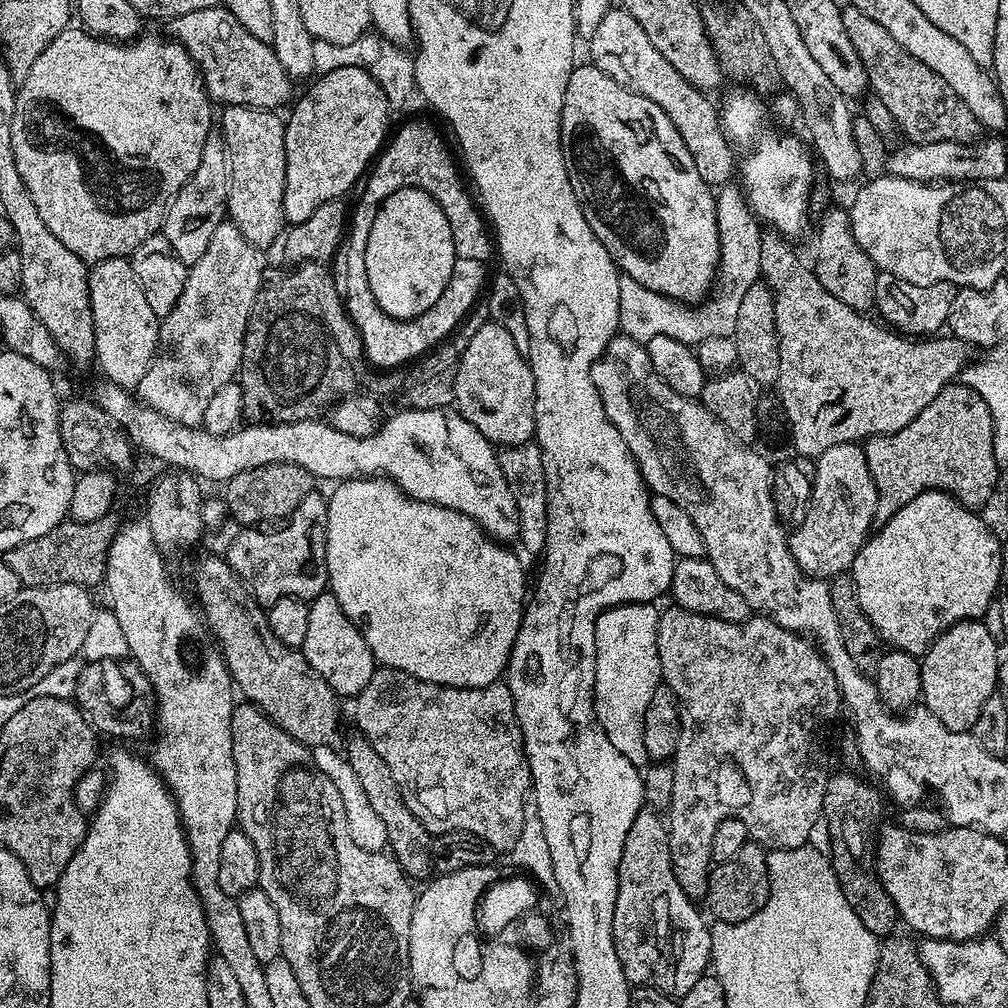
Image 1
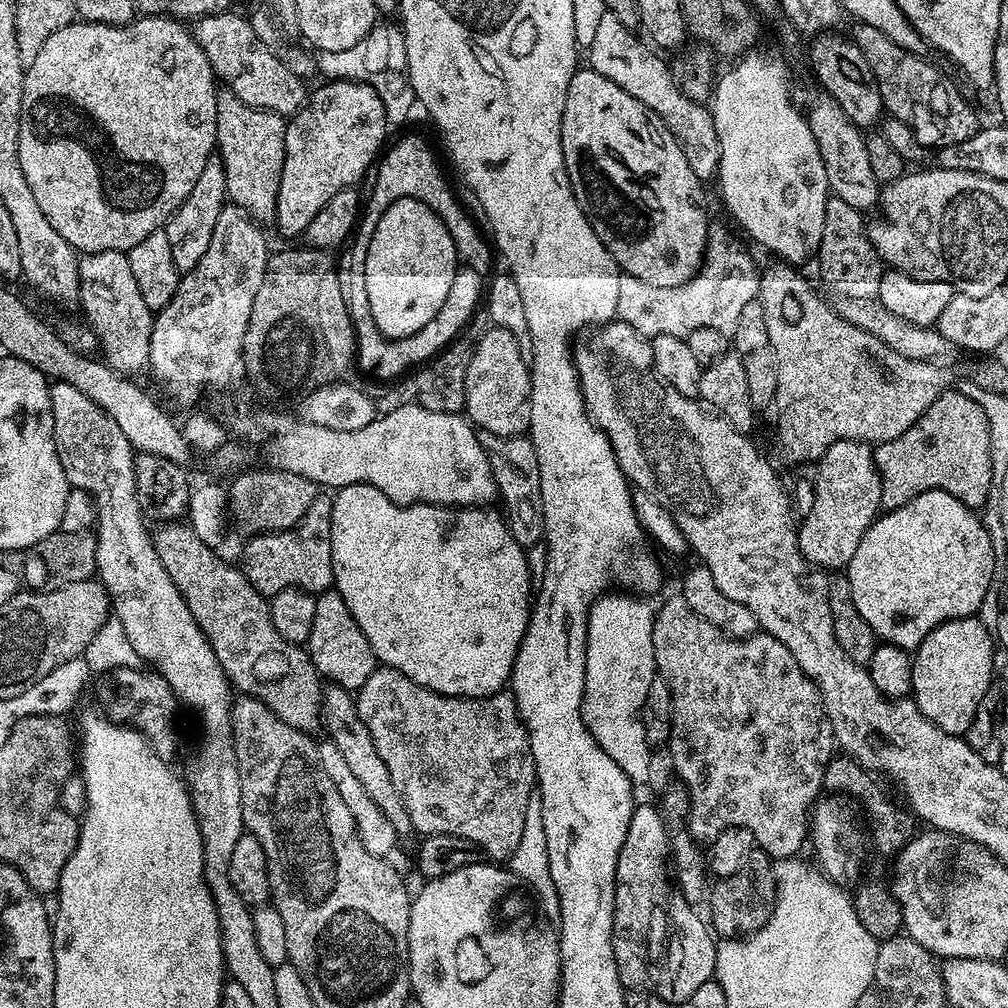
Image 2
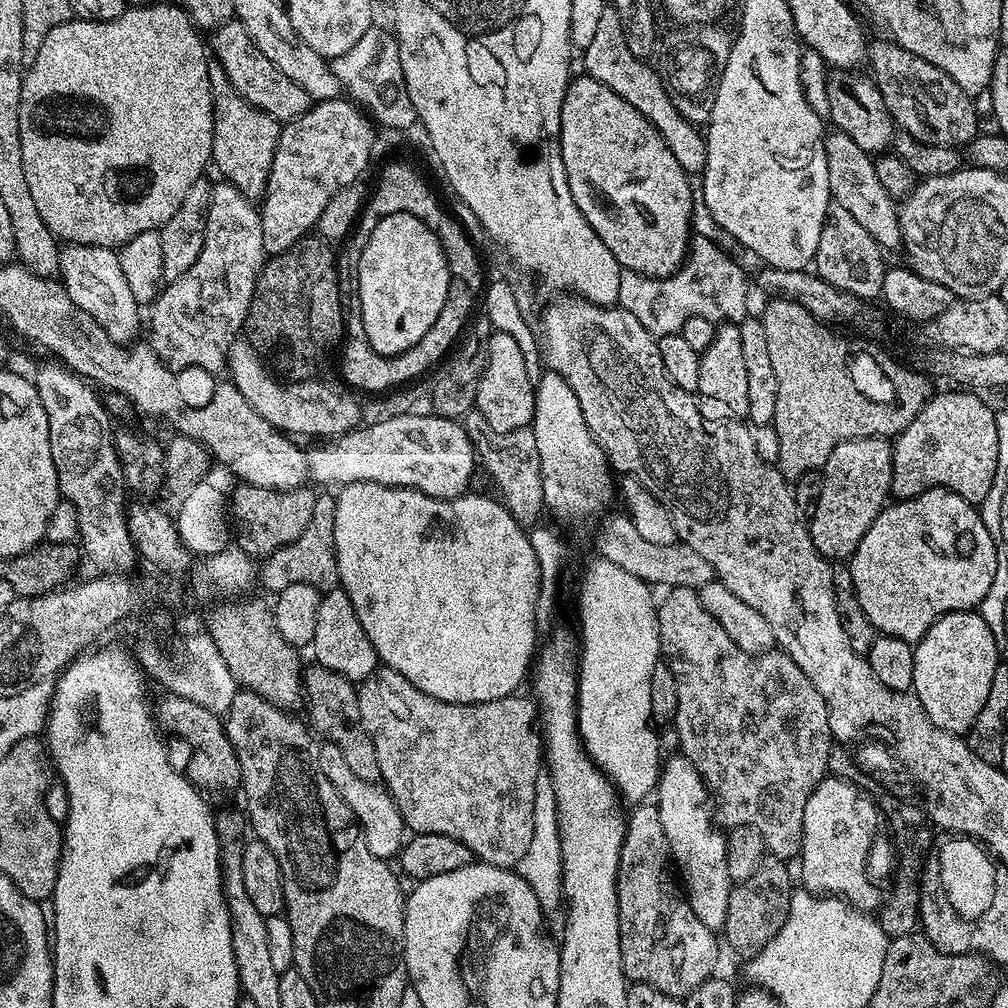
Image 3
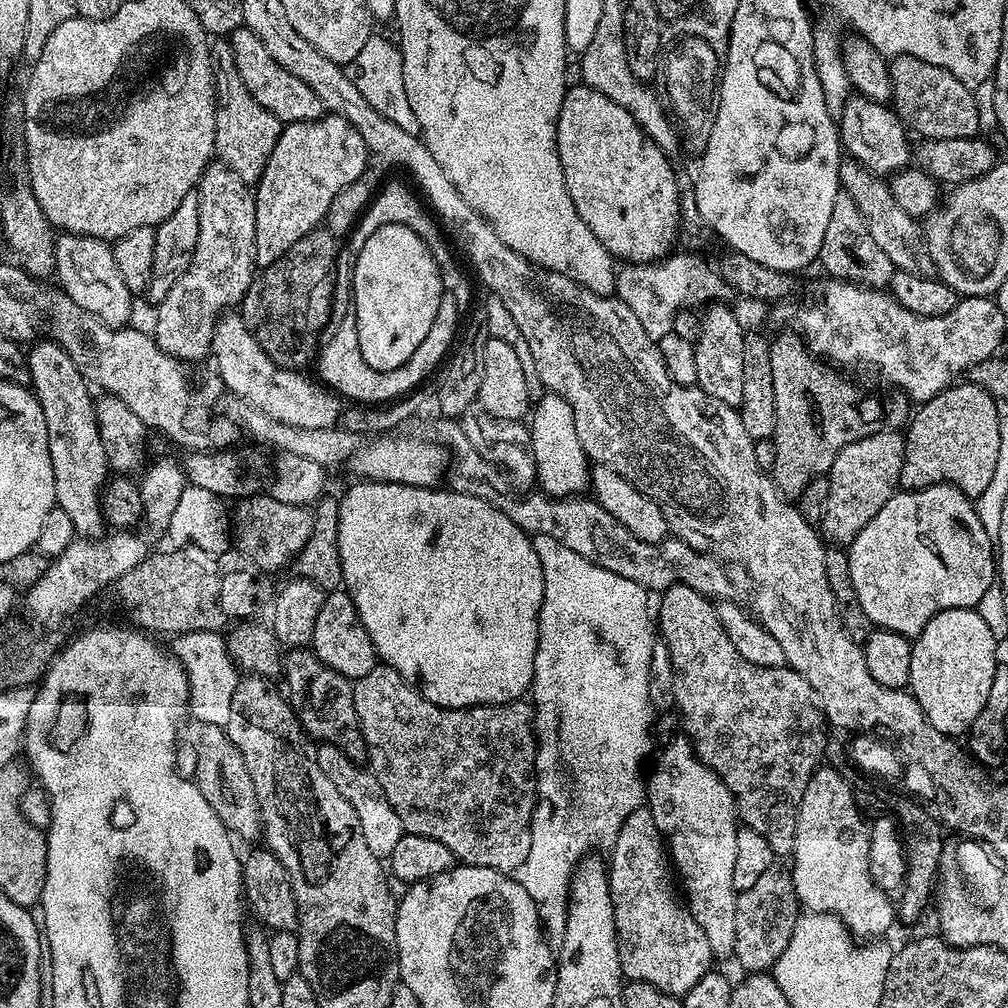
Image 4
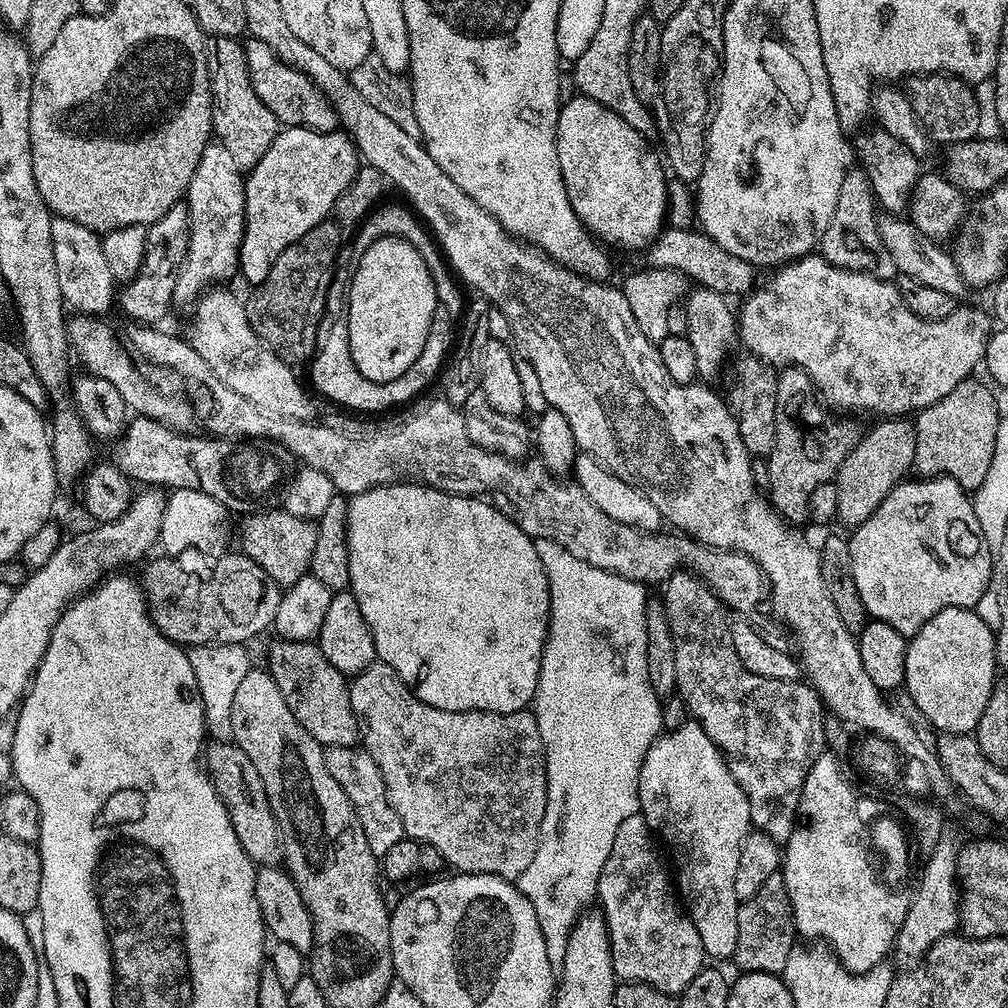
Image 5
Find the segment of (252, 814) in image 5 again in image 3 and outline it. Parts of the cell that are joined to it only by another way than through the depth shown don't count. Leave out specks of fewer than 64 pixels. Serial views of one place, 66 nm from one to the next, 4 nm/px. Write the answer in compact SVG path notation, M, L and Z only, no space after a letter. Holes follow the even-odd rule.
M173 694L161 696L161 700L155 701L154 704L157 725L165 733L168 731L173 732L176 736L181 736L196 751L196 760L204 767L205 789L203 788L203 791L208 793L216 792L219 788L239 789L241 787L240 763L236 757L234 746L224 729L224 720L219 715L206 710L204 706L200 706L197 702L192 702L188 698Z

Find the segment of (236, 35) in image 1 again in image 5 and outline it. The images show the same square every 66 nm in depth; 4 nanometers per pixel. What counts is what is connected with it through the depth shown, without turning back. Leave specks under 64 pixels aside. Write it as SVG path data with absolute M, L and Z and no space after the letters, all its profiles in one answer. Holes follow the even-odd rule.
M249 39L244 44L244 53L246 54L246 66L248 67L248 77L254 86L254 94L270 106L270 110L276 115L277 121L281 125L289 128L309 128L315 132L335 132L338 128L338 119L336 110L331 102L310 82L310 78L304 73L286 66L266 46L266 42L261 40Z

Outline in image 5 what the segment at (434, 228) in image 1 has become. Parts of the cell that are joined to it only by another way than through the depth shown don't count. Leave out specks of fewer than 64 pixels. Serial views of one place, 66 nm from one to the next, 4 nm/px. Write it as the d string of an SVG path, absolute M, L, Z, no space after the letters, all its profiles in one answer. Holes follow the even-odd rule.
M397 236L378 238L378 242L370 245L367 252L359 253L349 290L349 342L354 365L374 383L388 383L405 374L423 350L437 304L434 282L426 262L422 262L422 254L418 254L410 242Z

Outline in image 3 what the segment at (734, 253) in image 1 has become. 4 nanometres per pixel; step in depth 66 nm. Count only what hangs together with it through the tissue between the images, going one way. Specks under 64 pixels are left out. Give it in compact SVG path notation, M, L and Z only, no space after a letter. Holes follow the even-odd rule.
M693 235L684 263L666 279L652 279L636 271L622 270L617 303L657 338L681 333L684 322L692 317L704 317L715 324L738 324L748 314L750 280L749 277L747 280L743 268L734 260L712 240Z

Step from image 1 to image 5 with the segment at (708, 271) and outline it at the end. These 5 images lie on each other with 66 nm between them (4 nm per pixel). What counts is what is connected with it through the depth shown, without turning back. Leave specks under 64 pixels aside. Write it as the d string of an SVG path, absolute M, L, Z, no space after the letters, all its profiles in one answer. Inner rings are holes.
M572 94L560 105L556 149L562 182L574 214L605 245L644 250L665 227L669 215L666 168L648 144L630 122L594 98Z

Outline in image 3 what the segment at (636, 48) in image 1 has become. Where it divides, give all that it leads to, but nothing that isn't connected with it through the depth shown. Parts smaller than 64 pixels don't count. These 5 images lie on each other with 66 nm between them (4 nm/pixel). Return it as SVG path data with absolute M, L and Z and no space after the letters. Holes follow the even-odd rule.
M611 6L602 10L602 19L598 21L598 27L594 33L594 39L590 46L583 49L583 71L594 77L602 86L610 86L618 98L626 98L634 110L638 110L650 123L656 127L658 134L666 142L670 154L678 158L678 166L689 174L703 173L708 157L708 141L705 133L697 125L688 121L684 115L670 102L670 98L664 89L664 82L655 67L652 68L643 59L630 54L630 50L624 41L622 26L616 21L616 11Z

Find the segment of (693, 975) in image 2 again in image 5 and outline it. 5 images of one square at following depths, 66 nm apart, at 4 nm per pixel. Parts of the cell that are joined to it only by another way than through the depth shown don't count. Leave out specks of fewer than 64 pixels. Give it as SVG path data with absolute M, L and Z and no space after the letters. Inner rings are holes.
M637 814L626 818L626 822L618 826L618 834L614 834L614 846L610 850L610 858L606 858L606 866L600 875L596 894L599 907L604 913L604 920L608 924L612 965L617 977L624 982L649 984L663 992L679 994L686 986L690 986L694 974L698 974L701 968L705 967L706 957L702 938L698 938L698 930L694 930L694 922L678 899L669 865L667 868L660 861L660 852L656 849L655 843L657 844L654 833L643 816Z

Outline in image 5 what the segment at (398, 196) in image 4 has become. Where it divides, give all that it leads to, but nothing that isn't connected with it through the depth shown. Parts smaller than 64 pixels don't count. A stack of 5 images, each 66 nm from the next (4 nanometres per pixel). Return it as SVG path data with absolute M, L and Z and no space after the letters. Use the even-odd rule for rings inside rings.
M384 202L368 213L366 219L358 228L359 231L364 233L364 236L361 236L359 232L355 233L355 251L358 253L367 252L370 245L378 242L378 238L386 238L387 236L397 236L406 242L410 242L410 246L414 246L414 250L418 250L418 254L422 254L422 262L426 262L426 266L430 270L430 278L434 282L434 290L436 291L436 303L444 301L444 304L448 305L454 312L463 311L466 306L466 299L464 300L465 289L456 273L452 271L448 261L445 260L443 252L440 251L440 245L436 243L431 231L425 227L415 211L407 203L399 203L387 204L387 202Z

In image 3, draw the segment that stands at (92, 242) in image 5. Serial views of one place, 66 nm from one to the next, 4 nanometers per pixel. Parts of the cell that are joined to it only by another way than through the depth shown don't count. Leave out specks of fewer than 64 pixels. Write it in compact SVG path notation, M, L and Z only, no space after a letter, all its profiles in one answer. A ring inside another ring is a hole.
M67 243L60 252L59 275L70 298L94 317L110 338L127 345L137 339L141 309L127 285L126 278L123 277L120 256L115 249L97 244Z

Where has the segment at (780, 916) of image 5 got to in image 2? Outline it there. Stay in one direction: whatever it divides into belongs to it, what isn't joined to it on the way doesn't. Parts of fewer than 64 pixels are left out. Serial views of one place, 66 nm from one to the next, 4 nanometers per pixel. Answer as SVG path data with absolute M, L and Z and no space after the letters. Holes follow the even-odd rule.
M763 850L752 852L746 866L742 866L738 874L717 879L711 885L711 900L710 924L717 937L743 938L756 932L772 917L776 905L776 870L773 857Z

